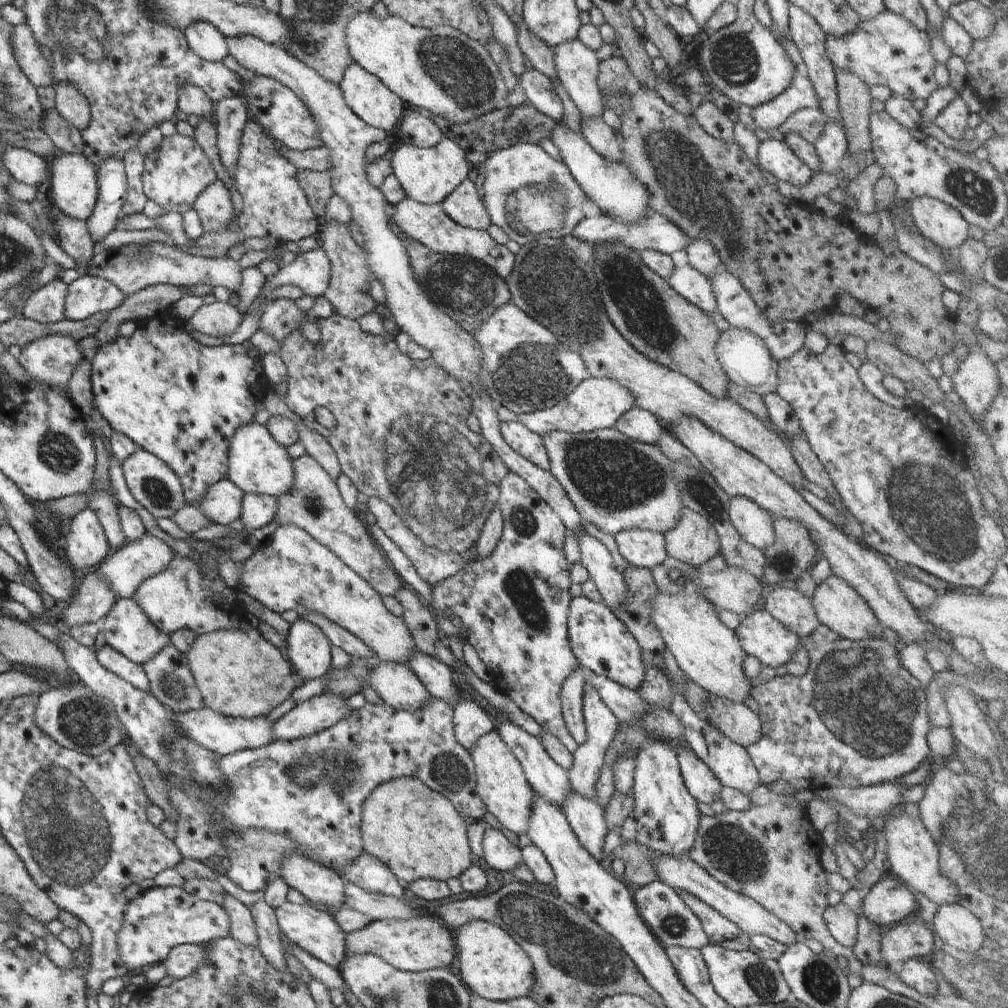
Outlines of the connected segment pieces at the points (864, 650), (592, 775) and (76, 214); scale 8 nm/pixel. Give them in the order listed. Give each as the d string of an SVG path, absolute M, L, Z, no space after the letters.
M819 624L818 628L802 638L802 646L806 650L809 658L809 670L800 677L790 675L778 676L768 682L756 685L751 688L750 696L756 700L759 708L759 716L762 724L761 738L755 744L746 746L746 751L750 760L758 770L761 784L770 784L778 780L784 780L796 791L809 790L816 791L820 788L831 787L872 787L884 783L897 781L898 778L914 775L926 759L931 756L930 748L926 742L926 734L930 730L930 720L928 720L928 708L926 708L926 693L920 686L920 682L908 673L899 662L899 653L896 648L883 639L866 638L862 641L852 641L840 638L836 632L830 628Z
M586 683L583 688L582 698L582 712L586 726L587 740L584 744L579 745L577 750L573 753L574 764L568 771L567 777L570 780L571 790L582 794L584 798L598 803L598 796L596 796L596 782L600 777L600 770L604 767L604 756L606 750L610 746L610 742L616 735L619 721L614 717L614 714L602 702L598 692L594 690L592 684Z
M60 152L60 156L50 159L49 164L51 193L49 202L74 220L88 220L98 201L97 168L82 154L63 152Z

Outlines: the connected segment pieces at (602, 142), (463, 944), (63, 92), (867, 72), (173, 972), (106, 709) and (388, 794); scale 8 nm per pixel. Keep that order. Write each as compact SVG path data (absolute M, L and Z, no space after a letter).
M582 118L581 136L590 144L592 150L606 160L622 164L622 148L613 130L600 118Z
M472 920L462 924L454 932L453 939L463 983L470 992L490 1001L515 1000L530 994L534 984L532 960L502 928L490 922Z
M53 84L54 100L58 114L69 122L71 128L81 132L90 124L91 113L86 98L72 84Z
M885 9L876 18L860 20L852 34L842 38L826 35L826 52L832 65L852 72L862 83L884 85L912 102L926 101L939 86L934 78L936 60L930 50L930 37L900 14Z
M187 943L170 950L168 958L162 962L167 970L166 976L172 976L174 980L178 980L194 974L194 970L200 968L208 958L206 948L208 943L202 943L202 946L198 943Z
M79 680L40 694L34 710L34 724L42 730L42 734L48 734L63 748L88 757L100 756L102 752L120 744L126 735L116 716L114 704L94 694Z
M394 778L382 782L370 792L366 802L362 802L360 836L361 854L370 854L378 858L404 885L412 884L419 879L446 881L459 878L465 870L476 864L476 857L468 843L466 822L442 794L430 790L418 778Z

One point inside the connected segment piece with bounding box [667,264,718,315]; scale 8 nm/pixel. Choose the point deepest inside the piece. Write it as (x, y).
(689, 283)

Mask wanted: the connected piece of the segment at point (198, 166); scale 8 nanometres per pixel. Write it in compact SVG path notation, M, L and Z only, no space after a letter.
M177 132L164 137L156 150L146 154L143 164L142 182L146 198L164 210L178 214L193 208L198 194L202 194L206 186L218 182L218 174L215 174L214 166L211 166L210 158L203 153L202 146L197 144L195 138L188 138Z

